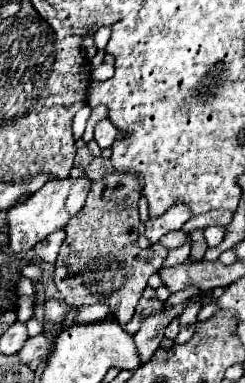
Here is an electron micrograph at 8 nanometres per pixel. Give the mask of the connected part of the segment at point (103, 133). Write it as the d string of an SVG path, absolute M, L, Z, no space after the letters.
M109 119L99 121L99 123L97 123L97 129L95 129L95 141L99 143L99 147L101 147L101 149L111 147L115 141L123 139L125 135L127 135L127 133L119 131L119 129L109 121Z

